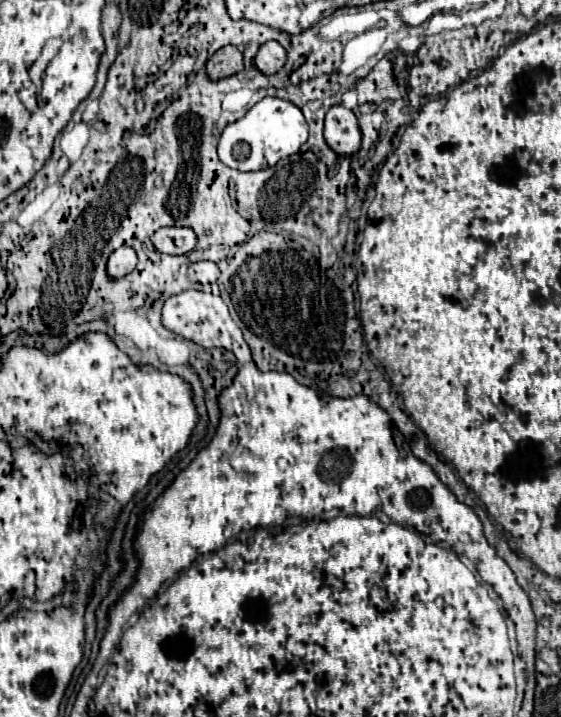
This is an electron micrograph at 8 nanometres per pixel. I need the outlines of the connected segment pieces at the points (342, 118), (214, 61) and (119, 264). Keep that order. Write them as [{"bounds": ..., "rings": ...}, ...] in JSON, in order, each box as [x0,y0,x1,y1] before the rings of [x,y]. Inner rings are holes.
[{"bounds":[324,105,362,157],"rings":[[[334,105],[326,113],[324,121],[324,139],[332,151],[340,157],[352,157],[356,151],[360,151],[362,133],[358,119],[352,109],[346,109],[342,105]]]},{"bounds":[206,45,244,81],"rings":[[[226,45],[208,59],[206,71],[208,71],[208,77],[216,81],[216,79],[224,79],[224,77],[240,73],[242,67],[244,67],[242,53],[234,45]]]},{"bounds":[108,247,136,279],"rings":[[[120,247],[116,249],[110,257],[108,257],[108,277],[112,279],[122,279],[124,275],[128,275],[134,267],[136,267],[136,251],[132,247]]]}]

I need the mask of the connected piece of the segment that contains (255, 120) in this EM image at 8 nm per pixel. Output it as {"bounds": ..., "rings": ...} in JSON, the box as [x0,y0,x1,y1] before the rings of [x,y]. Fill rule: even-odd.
{"bounds":[218,97,308,173],"rings":[[[264,97],[242,119],[230,123],[218,145],[218,157],[224,165],[248,173],[274,167],[282,157],[290,157],[308,141],[308,125],[302,111],[290,101],[278,97]]]}

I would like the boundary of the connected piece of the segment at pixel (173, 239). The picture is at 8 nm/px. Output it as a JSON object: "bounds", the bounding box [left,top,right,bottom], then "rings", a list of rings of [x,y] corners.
{"bounds":[152,227,196,255],"rings":[[[162,227],[152,235],[156,251],[164,255],[186,255],[196,245],[196,235],[186,227]]]}

